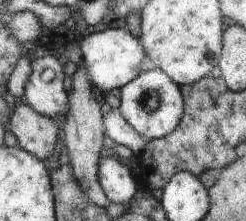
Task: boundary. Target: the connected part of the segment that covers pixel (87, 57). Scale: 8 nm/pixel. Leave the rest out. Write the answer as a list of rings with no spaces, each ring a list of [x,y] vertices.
[[[113,28],[91,34],[75,48],[71,45],[65,56],[67,55],[70,61],[77,64],[77,67],[84,67],[87,70],[95,87],[99,87],[106,93],[125,87],[143,73],[140,65],[146,57],[146,50],[140,38],[133,37],[130,31],[125,31],[125,28]]]

